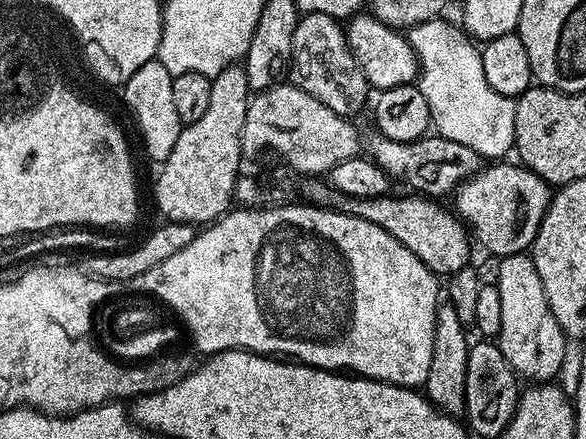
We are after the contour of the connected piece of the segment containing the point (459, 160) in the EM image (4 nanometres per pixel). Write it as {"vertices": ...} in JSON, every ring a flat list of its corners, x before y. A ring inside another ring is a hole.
{"vertices":[[372,134,367,140,365,152,392,181,400,180,411,187,408,189,428,198,443,198,446,192,447,195,454,193,463,181,475,175,481,168,481,157,473,149,438,134,428,134,408,144]]}

